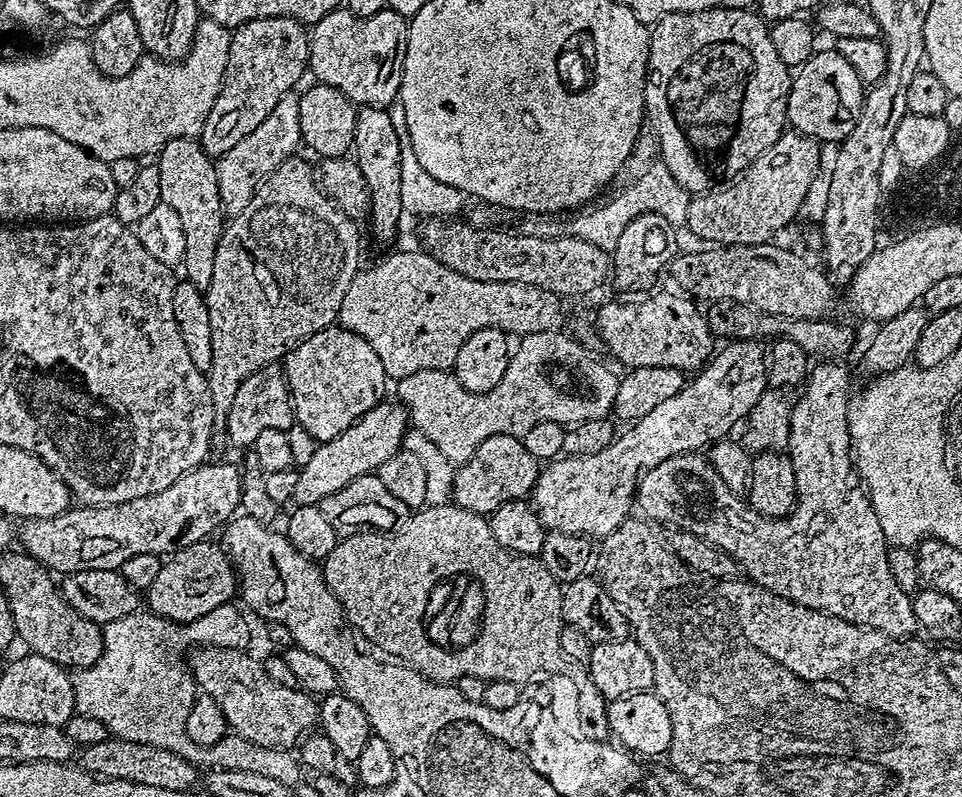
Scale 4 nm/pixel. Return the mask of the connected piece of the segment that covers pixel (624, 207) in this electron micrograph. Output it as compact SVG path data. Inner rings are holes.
M655 160L643 167L643 172L636 181L630 183L620 194L616 195L606 204L588 212L577 213L569 217L566 222L558 222L556 218L536 216L520 226L520 232L524 235L542 237L544 239L556 239L562 235L576 235L579 238L590 240L596 247L611 252L617 245L619 235L626 230L626 226L643 213L654 212L662 215L675 228L687 225L689 202L691 195L685 190L663 161ZM576 216L576 217L575 217Z

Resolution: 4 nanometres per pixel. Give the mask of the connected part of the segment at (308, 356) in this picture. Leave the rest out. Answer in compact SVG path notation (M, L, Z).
M341 326L323 328L301 342L282 361L284 380L292 396L292 414L316 442L338 438L362 414L385 399L386 375L373 346Z

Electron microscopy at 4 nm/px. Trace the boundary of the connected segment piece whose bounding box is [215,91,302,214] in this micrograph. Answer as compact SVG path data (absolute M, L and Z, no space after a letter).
M295 91L287 92L282 98L278 98L278 106L274 106L274 110L270 110L270 114L266 114L266 119L264 119L255 130L250 130L250 134L246 134L246 138L242 138L242 142L238 142L238 146L232 147L231 150L226 150L226 154L222 154L215 161L216 178L218 190L220 191L220 203L227 211L229 208L229 213L235 214L241 212L250 202L250 198L256 192L256 187L258 187L278 165L290 159L297 151L296 147L301 147L300 123L298 122L299 105L299 95L297 95Z

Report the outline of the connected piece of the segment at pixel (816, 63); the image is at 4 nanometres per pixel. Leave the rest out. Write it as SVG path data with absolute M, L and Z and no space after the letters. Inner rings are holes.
M817 51L795 69L788 95L788 124L801 135L821 142L845 140L862 114L865 95L864 81L840 52Z

